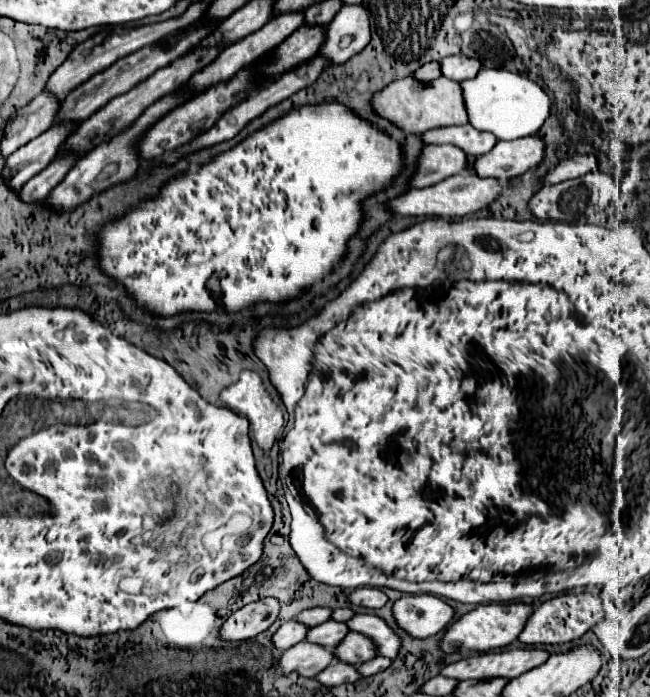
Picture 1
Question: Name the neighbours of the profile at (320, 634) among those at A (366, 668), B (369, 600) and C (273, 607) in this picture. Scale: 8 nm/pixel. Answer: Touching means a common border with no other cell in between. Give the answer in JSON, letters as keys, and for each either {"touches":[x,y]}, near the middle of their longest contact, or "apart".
{"A":"apart","B":"apart","C":"apart"}

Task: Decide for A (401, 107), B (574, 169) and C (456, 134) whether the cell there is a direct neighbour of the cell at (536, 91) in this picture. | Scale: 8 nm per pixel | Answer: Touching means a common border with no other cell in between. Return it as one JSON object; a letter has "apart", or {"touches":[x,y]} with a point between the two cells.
{"A":{"touches":[465,102]},"B":"apart","C":{"touches":[483,130]}}

